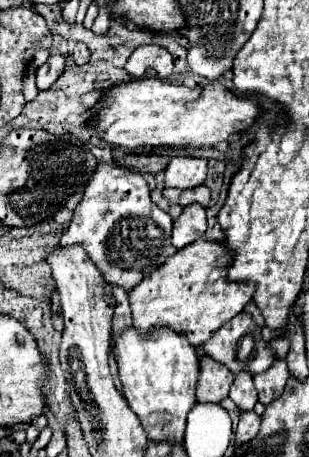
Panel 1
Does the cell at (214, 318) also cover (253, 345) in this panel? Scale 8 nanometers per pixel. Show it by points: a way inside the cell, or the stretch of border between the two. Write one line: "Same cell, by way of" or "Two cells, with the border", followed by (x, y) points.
Two cells, with the border (198, 349), (212, 338), (225, 323), (228, 323), (234, 316), (244, 311)

